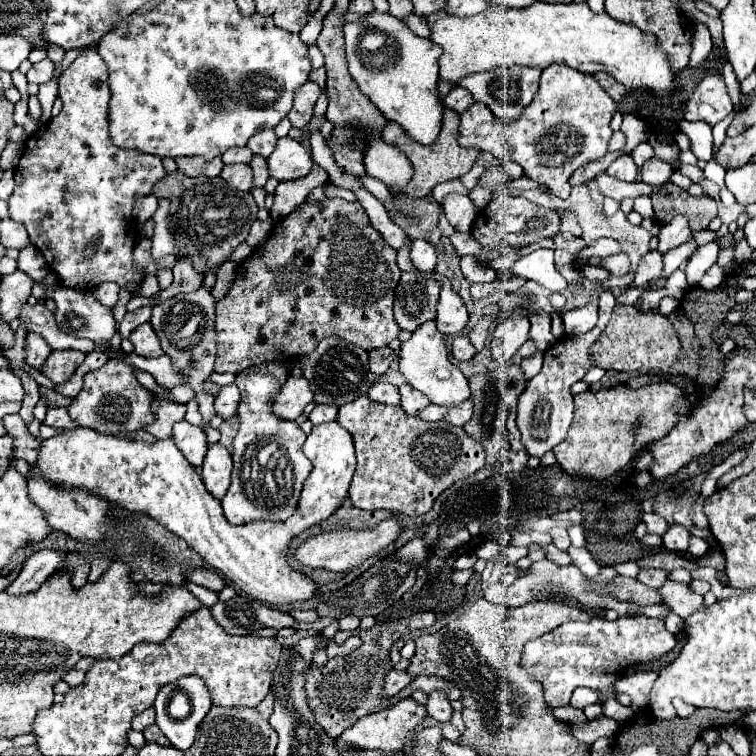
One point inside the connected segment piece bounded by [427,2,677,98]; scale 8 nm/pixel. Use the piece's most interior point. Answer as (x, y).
(543, 34)

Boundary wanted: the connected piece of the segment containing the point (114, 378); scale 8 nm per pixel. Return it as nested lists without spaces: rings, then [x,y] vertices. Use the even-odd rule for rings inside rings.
[[[113,358],[103,368],[87,372],[83,376],[81,392],[71,400],[69,414],[79,422],[79,426],[93,428],[105,434],[119,434],[119,432],[133,432],[153,424],[155,416],[151,412],[151,402],[155,396],[143,388],[135,376],[135,366],[125,360]]]

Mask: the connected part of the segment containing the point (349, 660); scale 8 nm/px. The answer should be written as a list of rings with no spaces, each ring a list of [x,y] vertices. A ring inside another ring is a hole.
[[[413,614],[403,620],[393,620],[393,622],[383,622],[375,624],[369,630],[359,630],[357,636],[363,640],[359,648],[355,648],[349,656],[335,656],[329,658],[325,666],[309,664],[305,672],[305,692],[309,700],[309,708],[315,714],[315,722],[331,736],[337,738],[341,736],[343,730],[351,728],[357,720],[363,716],[369,716],[373,712],[385,710],[383,704],[383,684],[385,684],[385,674],[393,668],[389,660],[389,650],[403,636],[403,626],[407,628],[405,632],[411,632],[415,628],[425,628],[435,622],[433,614]]]

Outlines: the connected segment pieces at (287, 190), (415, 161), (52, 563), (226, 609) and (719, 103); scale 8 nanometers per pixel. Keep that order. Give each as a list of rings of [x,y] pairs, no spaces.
[[[315,164],[305,178],[293,182],[279,182],[275,190],[275,204],[271,208],[271,218],[281,220],[285,214],[289,214],[289,210],[295,210],[299,204],[303,204],[313,188],[321,186],[327,180],[329,180],[327,172]]]
[[[443,108],[441,134],[439,134],[439,138],[437,138],[431,146],[419,144],[417,140],[409,138],[407,132],[405,132],[397,122],[387,122],[387,126],[383,128],[383,138],[385,138],[385,142],[389,142],[391,146],[395,146],[395,148],[399,148],[401,152],[405,152],[407,158],[411,160],[413,168],[415,168],[415,174],[413,174],[411,182],[407,184],[407,194],[409,194],[409,198],[423,198],[423,196],[427,196],[437,184],[467,174],[467,172],[471,170],[471,166],[475,164],[477,156],[479,156],[479,148],[465,148],[465,146],[459,144],[459,140],[457,140],[457,138],[459,138],[459,114],[453,112],[453,110],[449,110],[449,108]]]
[[[43,548],[37,554],[33,554],[25,564],[21,574],[7,586],[7,592],[11,594],[27,594],[33,592],[49,578],[67,558],[65,550],[49,550]]]
[[[235,596],[227,602],[217,602],[209,608],[215,622],[227,634],[255,634],[261,628],[291,628],[295,620],[277,608],[269,608],[247,596]]]
[[[709,70],[705,72],[703,80],[699,80],[695,92],[687,100],[683,108],[683,118],[717,124],[731,112],[733,102],[723,82],[723,74],[719,70]]]

